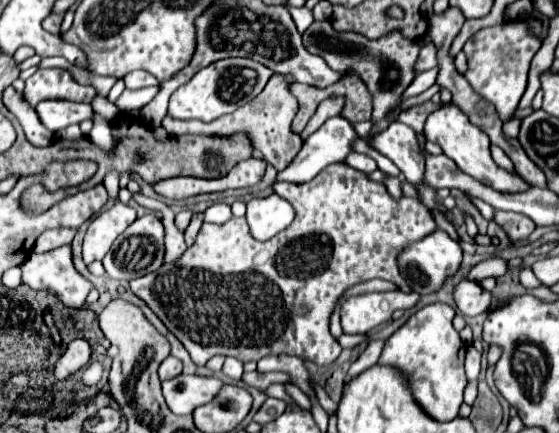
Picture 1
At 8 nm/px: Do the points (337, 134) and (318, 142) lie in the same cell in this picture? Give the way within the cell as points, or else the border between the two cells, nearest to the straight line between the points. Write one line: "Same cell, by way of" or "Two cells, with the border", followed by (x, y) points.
Same cell, by way of (330, 142)

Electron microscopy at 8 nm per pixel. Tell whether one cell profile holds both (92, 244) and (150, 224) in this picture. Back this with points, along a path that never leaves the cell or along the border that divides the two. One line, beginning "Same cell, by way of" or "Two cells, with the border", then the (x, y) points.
Two cells, with the border (102, 261), (114, 245), (116, 238), (134, 223), (139, 214)

